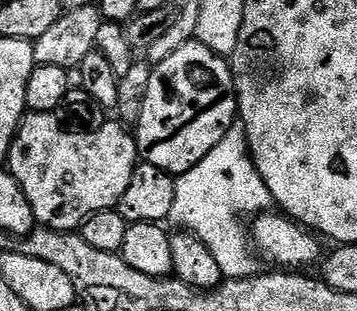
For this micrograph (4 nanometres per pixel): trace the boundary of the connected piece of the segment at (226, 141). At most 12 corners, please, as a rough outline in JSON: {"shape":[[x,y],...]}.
{"shape":[[235,121],[177,176],[173,222],[222,272],[242,251],[242,211],[275,206]]}

